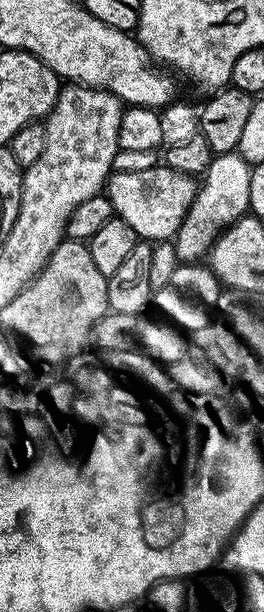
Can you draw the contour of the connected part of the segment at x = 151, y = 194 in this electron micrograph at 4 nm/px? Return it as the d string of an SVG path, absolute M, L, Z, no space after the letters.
M167 166L141 172L117 172L106 185L112 211L130 225L137 237L148 242L168 242L175 237L196 197L198 184L193 177Z

